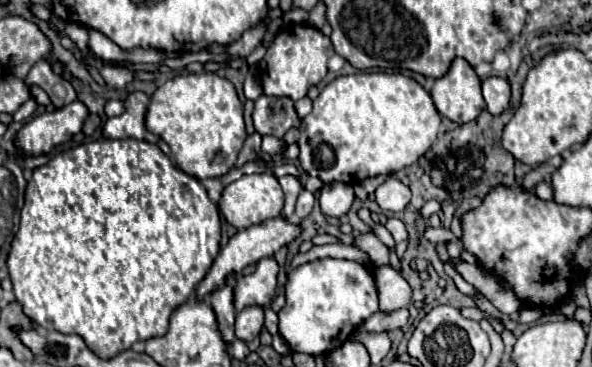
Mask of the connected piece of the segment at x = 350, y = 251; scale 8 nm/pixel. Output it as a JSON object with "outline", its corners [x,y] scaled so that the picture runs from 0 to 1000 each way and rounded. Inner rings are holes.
{"outline":[[[542,668],[542,673],[529,673],[519,689],[505,689],[495,706],[495,728],[505,728],[512,717],[542,706],[542,700],[566,700],[566,706],[593,706],[603,711],[610,722],[628,725],[627,708],[620,689],[613,689],[610,678],[603,678],[600,668]]]}

